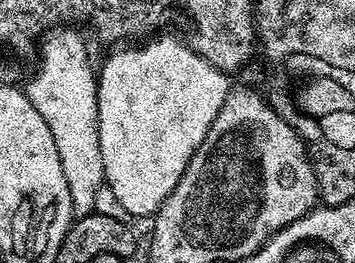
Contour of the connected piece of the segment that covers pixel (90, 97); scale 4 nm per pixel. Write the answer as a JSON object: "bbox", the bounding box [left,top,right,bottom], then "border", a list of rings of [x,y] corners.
{"bbox":[26,26,106,218],"border":[[[61,26],[39,45],[40,69],[26,87],[26,95],[34,110],[42,114],[46,126],[50,126],[54,146],[58,146],[58,158],[62,162],[62,174],[66,174],[66,186],[70,186],[72,215],[79,218],[96,211],[95,198],[106,181],[98,134],[98,76],[94,64],[92,68],[88,61],[88,48],[83,38],[74,29]]]}

